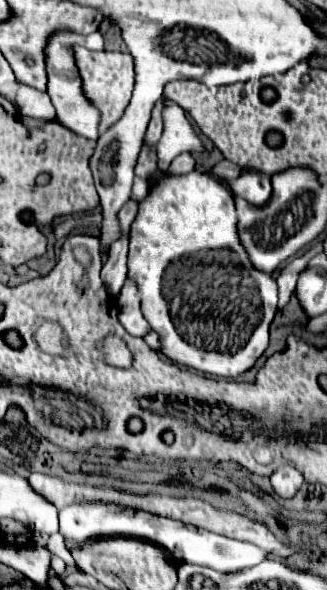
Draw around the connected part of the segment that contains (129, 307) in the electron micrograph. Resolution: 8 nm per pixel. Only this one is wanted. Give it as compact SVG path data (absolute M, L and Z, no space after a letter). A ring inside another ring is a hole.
M131 279L125 281L117 303L119 303L119 323L125 327L125 331L129 331L135 337L143 337L149 331L149 325L143 319L137 287Z

